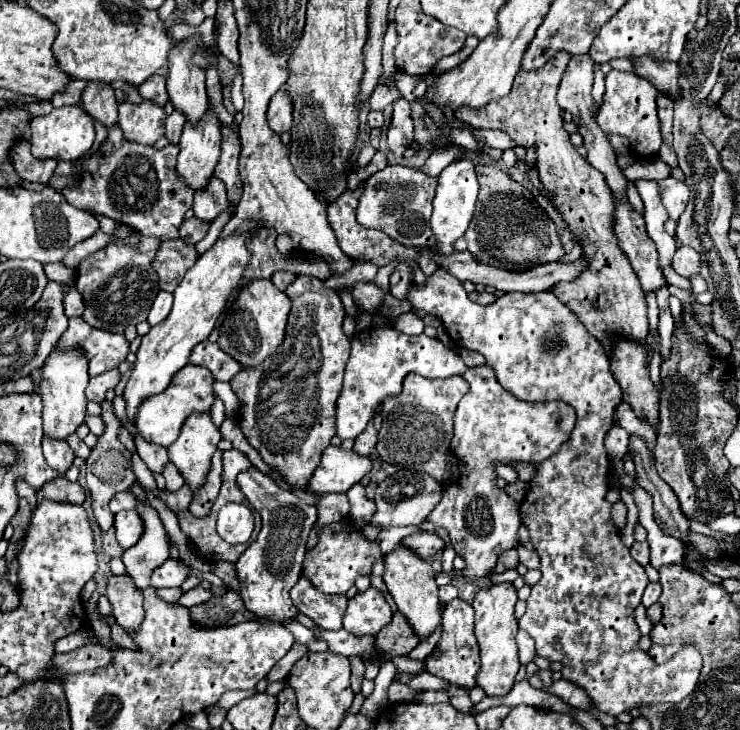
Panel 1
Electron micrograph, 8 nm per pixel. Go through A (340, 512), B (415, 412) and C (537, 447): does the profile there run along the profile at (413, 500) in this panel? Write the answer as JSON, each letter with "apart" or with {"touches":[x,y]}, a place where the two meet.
{"A":"apart","B":{"touches":[423,471]},"C":{"touches":[438,503]}}

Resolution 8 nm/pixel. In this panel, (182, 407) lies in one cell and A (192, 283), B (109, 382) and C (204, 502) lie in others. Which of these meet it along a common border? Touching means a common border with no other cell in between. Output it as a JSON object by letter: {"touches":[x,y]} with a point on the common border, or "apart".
{"A":{"touches":[157,393]},"B":"apart","C":"apart"}

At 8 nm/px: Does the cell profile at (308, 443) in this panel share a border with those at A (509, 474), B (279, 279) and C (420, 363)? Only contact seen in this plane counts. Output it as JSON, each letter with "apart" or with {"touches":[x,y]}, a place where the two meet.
{"A":"apart","B":{"touches":[290,283]},"C":{"touches":[341,388]}}

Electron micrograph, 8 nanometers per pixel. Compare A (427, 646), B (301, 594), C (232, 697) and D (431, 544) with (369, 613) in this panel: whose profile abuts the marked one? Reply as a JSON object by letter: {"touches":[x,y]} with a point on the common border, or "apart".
{"A":"apart","B":{"touches":[344,613]},"C":"apart","D":"apart"}

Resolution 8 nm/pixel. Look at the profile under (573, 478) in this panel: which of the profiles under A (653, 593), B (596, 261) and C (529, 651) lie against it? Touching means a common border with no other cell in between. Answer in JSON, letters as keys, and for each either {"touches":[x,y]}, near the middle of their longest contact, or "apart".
{"A":{"touches":[643,592]},"B":{"touches":[580,321]},"C":{"touches":[531,637]}}

